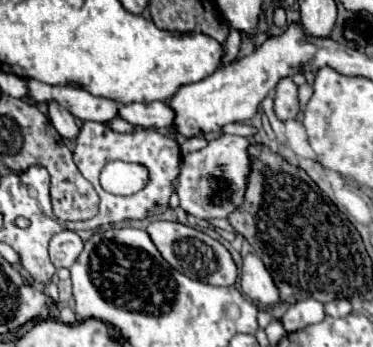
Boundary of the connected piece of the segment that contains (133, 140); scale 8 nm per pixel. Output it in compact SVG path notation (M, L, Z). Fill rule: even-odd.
M87 121L81 127L73 155L75 155L75 163L79 163L81 175L87 181L91 181L93 187L97 189L101 205L99 205L97 217L85 221L85 223L83 221L81 223L63 221L61 225L65 229L79 231L79 229L95 229L99 225L109 225L109 223L121 223L125 219L147 219L151 215L161 215L169 207L169 197L175 191L173 181L179 177L179 163L181 163L181 149L173 137L165 137L153 129L141 129L141 127L137 127L133 133L115 133L109 127L105 127L103 123ZM109 161L127 161L127 163L139 163L139 165L147 167L149 183L139 193L133 193L129 197L119 197L119 195L103 191L99 185L99 171Z

